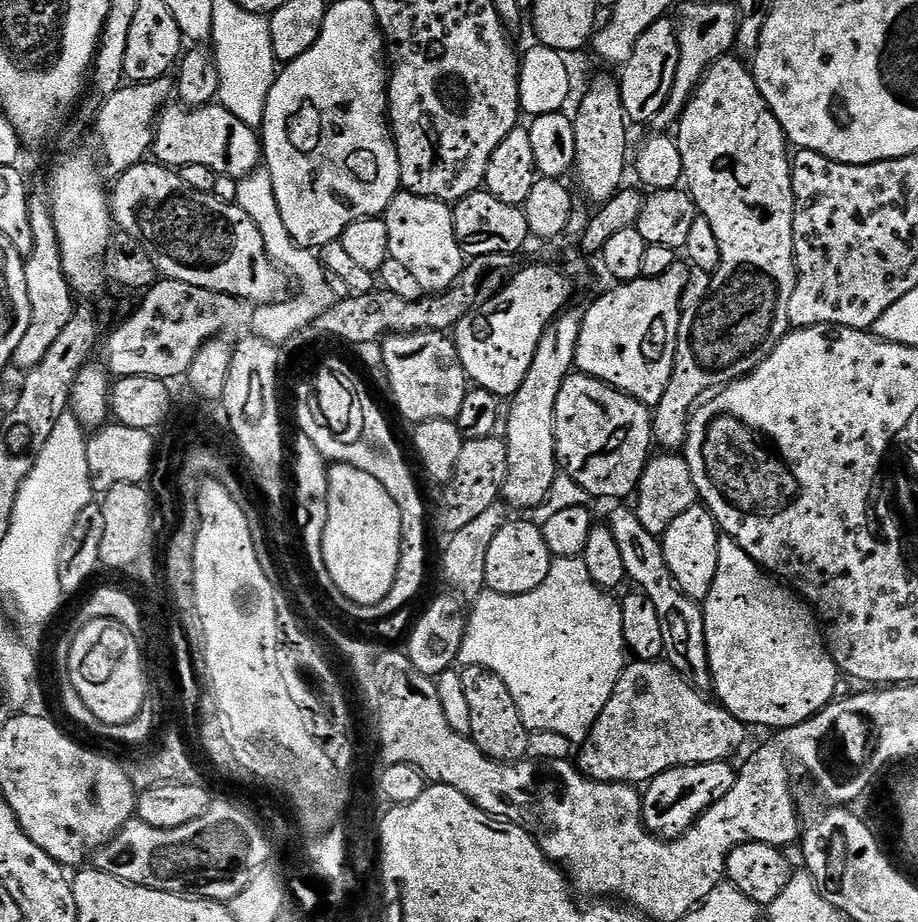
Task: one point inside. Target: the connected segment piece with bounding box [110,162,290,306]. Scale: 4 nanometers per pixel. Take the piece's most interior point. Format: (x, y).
(194, 237)

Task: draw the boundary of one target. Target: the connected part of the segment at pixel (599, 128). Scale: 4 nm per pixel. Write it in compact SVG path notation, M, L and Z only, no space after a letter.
M615 75L600 76L588 88L580 100L580 109L574 112L574 142L576 143L576 167L574 177L580 183L585 197L597 205L607 204L615 192L619 192L624 180L624 167L629 167L628 128L630 121L624 115L620 82Z

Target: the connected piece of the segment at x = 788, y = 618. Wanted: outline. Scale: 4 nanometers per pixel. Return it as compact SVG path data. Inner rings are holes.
M721 535L718 542L718 574L714 574L714 586L710 586L710 594L703 600L702 607L704 610L704 633L708 647L708 669L712 675L711 691L716 692L715 699L735 720L740 720L753 729L793 728L806 722L814 714L818 714L827 704L833 703L834 697L837 695L837 693L835 694L836 683L842 680L842 676L836 667L834 658L828 653L828 645L815 611L795 591L789 590L779 579L773 578L765 572L760 565L754 562L754 558L750 558L750 554L746 554L746 550L742 550L742 546L738 546L738 542L734 542L726 535Z

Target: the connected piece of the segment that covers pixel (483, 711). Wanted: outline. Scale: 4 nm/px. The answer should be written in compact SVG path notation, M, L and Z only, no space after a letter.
M473 664L467 665L460 677L466 690L466 703L470 705L470 735L478 750L502 764L514 764L525 759L530 733L522 722L522 714L518 714L518 706L514 706L514 698L510 698L510 690L506 690L506 682L502 682L498 674Z

